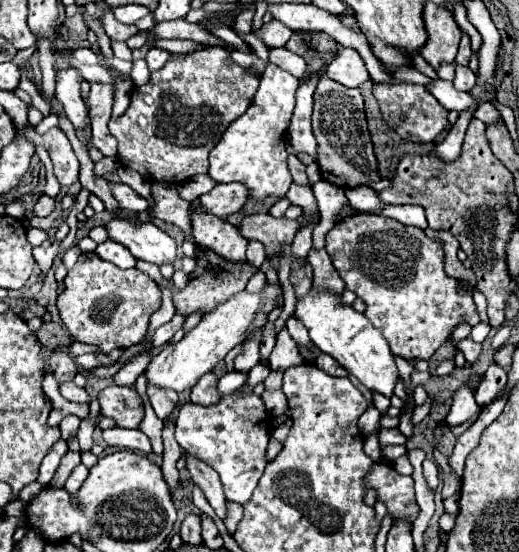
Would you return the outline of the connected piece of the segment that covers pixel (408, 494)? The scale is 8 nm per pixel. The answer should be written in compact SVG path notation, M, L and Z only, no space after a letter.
M390 460L372 464L370 472L364 478L364 488L376 490L376 500L384 502L394 522L414 522L418 518L420 508L414 498L414 480L412 476L398 474Z

